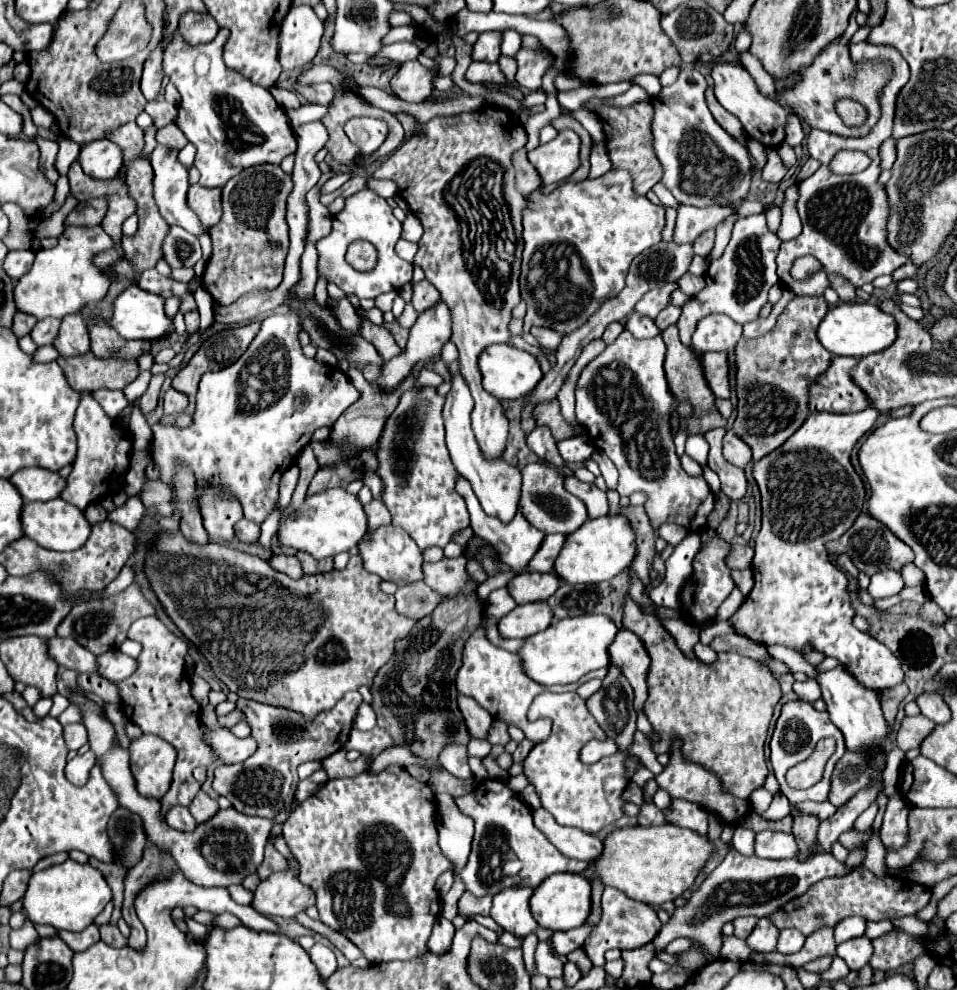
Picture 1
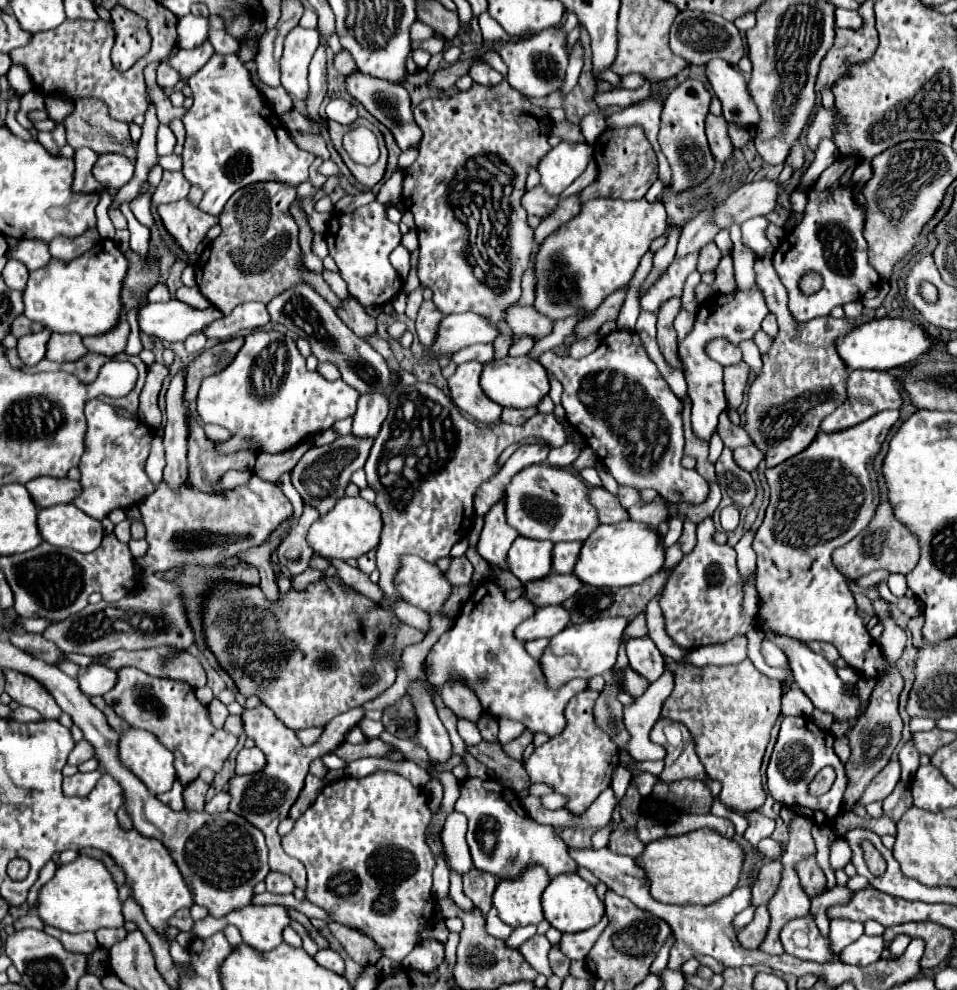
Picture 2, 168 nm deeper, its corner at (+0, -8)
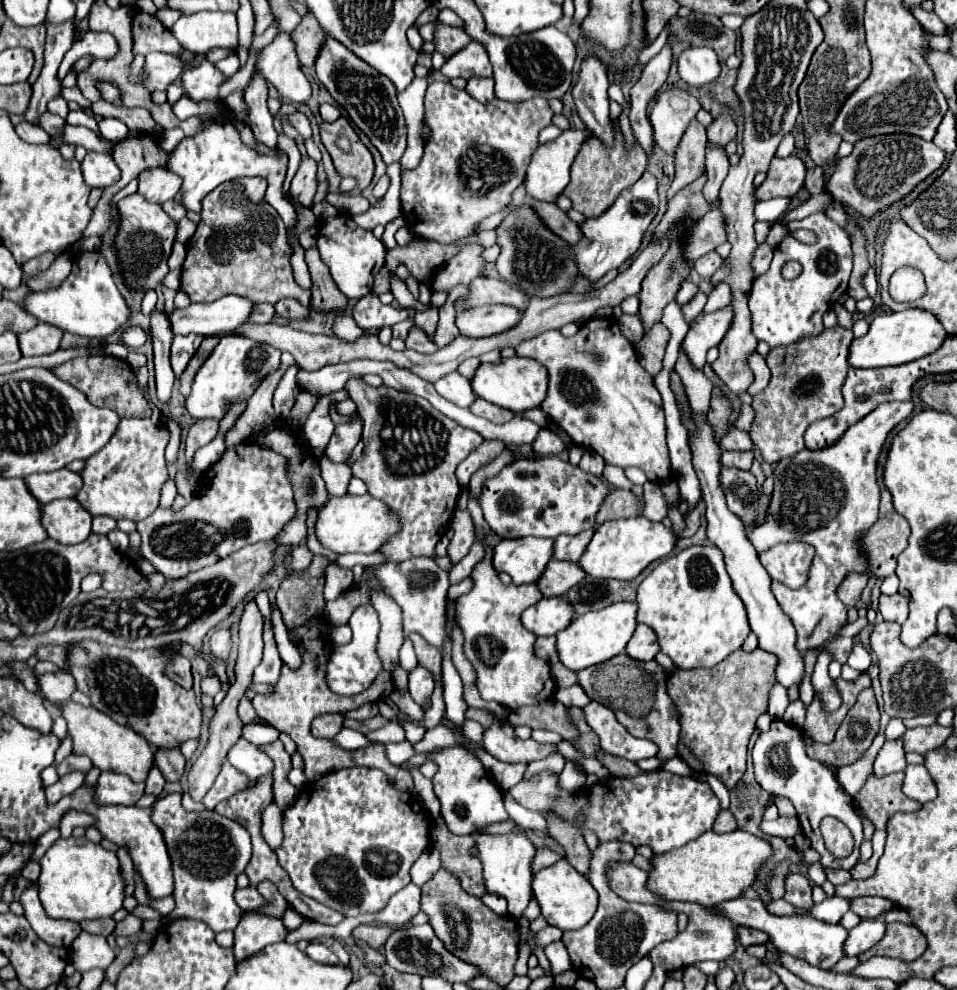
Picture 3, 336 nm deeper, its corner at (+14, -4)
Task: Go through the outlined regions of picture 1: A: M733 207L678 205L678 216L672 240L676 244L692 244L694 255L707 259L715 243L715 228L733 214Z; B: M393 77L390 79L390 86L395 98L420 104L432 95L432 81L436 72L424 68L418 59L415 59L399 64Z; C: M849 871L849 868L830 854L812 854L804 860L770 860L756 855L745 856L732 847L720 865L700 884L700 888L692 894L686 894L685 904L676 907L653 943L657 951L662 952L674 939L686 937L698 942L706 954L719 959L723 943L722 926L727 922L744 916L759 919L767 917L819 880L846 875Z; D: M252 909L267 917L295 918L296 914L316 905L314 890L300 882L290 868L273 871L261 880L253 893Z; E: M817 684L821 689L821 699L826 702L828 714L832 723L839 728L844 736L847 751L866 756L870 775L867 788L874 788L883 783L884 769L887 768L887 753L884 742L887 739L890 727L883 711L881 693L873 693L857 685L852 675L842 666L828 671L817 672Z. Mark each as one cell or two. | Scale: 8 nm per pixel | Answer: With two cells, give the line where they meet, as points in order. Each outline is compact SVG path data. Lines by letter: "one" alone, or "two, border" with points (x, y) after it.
A: two, border (714, 229), (709, 228), (700, 233), (692, 244)
B: one
C: one
D: one
E: one

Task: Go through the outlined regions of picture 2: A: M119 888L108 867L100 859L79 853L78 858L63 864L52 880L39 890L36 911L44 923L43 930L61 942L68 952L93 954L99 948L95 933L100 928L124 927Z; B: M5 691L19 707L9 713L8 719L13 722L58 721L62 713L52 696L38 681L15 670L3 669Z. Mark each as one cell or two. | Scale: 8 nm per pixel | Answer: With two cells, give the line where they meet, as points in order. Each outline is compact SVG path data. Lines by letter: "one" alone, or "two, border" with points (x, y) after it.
A: two, border (44, 923), (71, 933), (88, 930), (94, 933)
B: two, border (19, 706), (31, 707), (43, 718)

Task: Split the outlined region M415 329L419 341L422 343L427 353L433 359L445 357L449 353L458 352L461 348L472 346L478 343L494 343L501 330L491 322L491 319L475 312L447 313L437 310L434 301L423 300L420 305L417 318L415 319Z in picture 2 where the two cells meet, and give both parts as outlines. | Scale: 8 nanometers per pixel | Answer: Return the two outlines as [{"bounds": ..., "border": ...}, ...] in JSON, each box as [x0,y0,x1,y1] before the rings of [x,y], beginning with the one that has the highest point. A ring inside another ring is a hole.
[{"bounds":[415,300,444,349],"border":[[[423,300],[415,319],[415,329],[419,341],[425,349],[432,347],[432,344],[436,341],[438,327],[443,318],[444,313],[437,310],[434,301]]]},{"bounds":[427,312,501,359],"border":[[[475,312],[447,313],[440,323],[436,341],[427,353],[433,359],[478,343],[494,343],[501,330],[491,319]]]}]

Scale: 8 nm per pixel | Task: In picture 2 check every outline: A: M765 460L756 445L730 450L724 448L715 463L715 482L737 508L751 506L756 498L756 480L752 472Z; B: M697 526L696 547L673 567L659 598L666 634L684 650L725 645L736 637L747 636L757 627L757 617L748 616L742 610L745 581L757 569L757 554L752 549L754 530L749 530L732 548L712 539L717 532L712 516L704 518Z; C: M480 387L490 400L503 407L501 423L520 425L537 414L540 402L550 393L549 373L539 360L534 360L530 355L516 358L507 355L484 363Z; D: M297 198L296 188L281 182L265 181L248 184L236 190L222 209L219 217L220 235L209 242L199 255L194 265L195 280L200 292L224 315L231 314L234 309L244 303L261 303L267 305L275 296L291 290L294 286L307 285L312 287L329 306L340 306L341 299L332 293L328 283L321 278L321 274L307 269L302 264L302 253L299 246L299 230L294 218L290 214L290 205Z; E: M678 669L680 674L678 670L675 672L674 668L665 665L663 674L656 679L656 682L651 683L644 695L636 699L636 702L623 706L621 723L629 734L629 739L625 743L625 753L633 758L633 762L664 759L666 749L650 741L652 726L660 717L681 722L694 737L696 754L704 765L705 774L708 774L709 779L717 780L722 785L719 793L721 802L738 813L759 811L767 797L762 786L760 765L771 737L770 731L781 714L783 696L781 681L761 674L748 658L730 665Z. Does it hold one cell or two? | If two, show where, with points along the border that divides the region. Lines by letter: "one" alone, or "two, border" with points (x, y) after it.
A: two, border (733, 451), (732, 456), (734, 460), (741, 467), (751, 472)
B: two, border (734, 547), (737, 569), (745, 580)
C: two, border (503, 407), (523, 408), (535, 406), (537, 408)
D: one
E: two, border (675, 672), (674, 688), (661, 705), (661, 716)

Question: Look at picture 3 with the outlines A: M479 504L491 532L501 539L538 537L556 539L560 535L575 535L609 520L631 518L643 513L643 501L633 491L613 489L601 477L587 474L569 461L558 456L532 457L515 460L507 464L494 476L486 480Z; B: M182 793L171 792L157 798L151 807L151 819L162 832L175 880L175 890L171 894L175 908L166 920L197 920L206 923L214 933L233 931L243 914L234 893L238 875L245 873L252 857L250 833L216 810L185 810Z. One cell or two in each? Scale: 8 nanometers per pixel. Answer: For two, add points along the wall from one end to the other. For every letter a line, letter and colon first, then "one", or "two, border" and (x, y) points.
A: two, border (612, 488), (603, 497), (598, 507), (594, 517), (597, 524)
B: one

